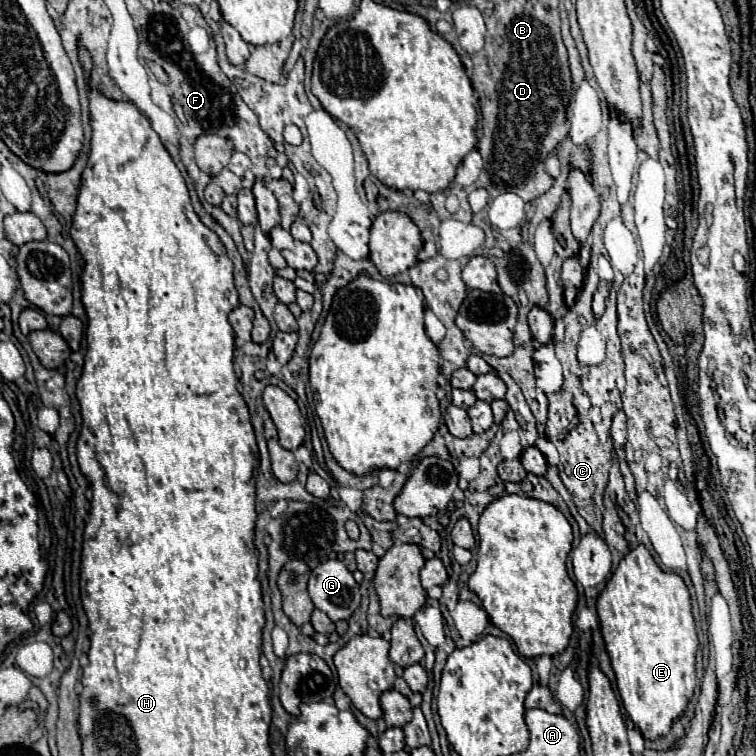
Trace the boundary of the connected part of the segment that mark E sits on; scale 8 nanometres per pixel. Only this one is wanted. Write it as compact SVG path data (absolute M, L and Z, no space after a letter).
M640 543L622 557L596 609L628 717L644 737L666 735L672 721L686 711L696 687L698 637L686 583L678 573L660 569Z

